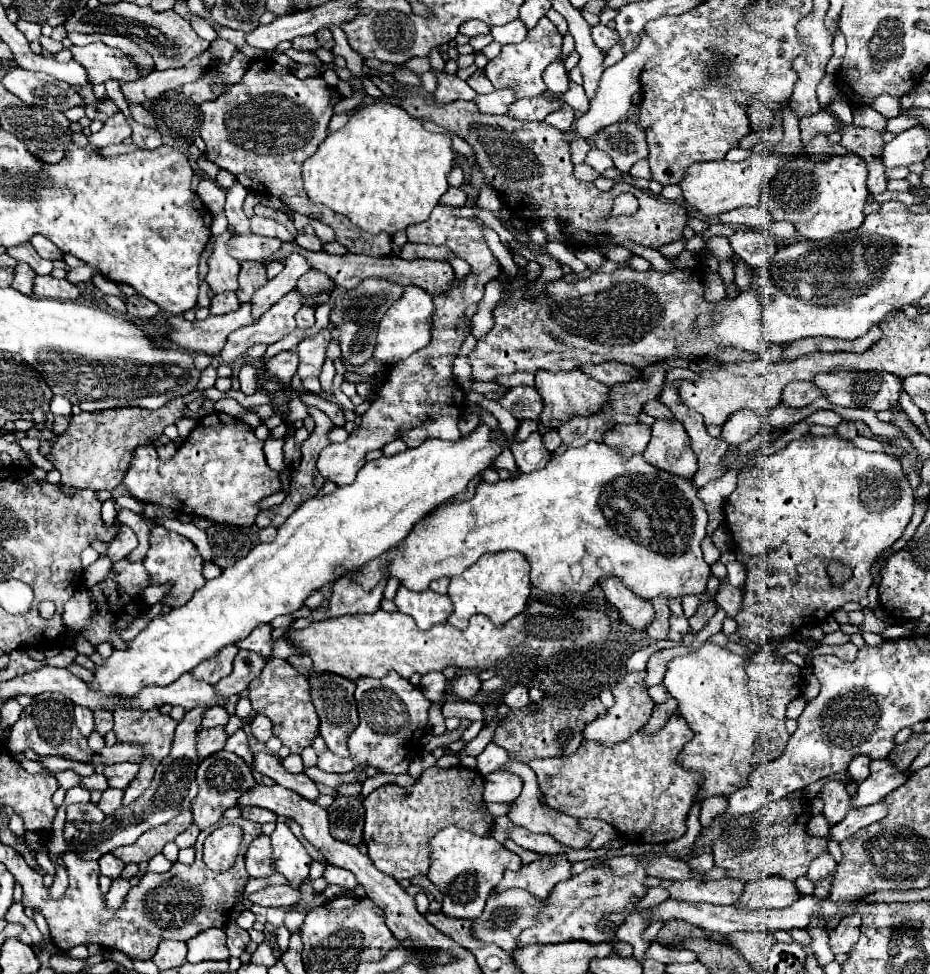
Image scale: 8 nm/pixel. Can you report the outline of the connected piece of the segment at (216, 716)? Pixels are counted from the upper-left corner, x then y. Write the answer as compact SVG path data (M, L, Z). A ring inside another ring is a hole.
M212 706L204 712L202 718L202 728L216 728L216 726L226 726L228 724L228 712L220 706Z

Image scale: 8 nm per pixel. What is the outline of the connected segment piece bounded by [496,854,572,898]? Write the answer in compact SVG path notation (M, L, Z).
M564 854L542 856L528 866L522 866L518 872L506 870L504 878L502 878L502 882L498 884L496 890L524 888L524 890L532 892L534 896L546 898L558 882L572 878L570 868L572 868L572 864Z

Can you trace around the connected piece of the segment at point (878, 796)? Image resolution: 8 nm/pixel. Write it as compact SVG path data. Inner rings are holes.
M888 758L872 760L870 776L868 776L868 780L860 782L858 794L852 798L852 808L862 808L862 806L870 806L874 802L880 802L892 790L902 786L908 780L908 776L912 776L912 772L908 768L900 770Z

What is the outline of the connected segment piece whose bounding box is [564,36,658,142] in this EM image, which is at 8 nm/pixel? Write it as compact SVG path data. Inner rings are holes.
M642 36L640 38L640 46L628 54L622 62L610 66L604 70L600 82L598 82L598 88L596 88L596 94L594 98L590 100L590 110L586 114L582 114L580 118L576 118L574 122L574 130L568 130L564 134L564 140L566 142L572 142L574 138L582 138L582 140L590 140L590 136L598 134L600 130L604 130L606 126L610 124L616 124L626 112L628 108L632 106L632 94L640 90L640 74L642 74L642 68L646 64L646 60L650 60L650 56L658 52L658 48L654 48L654 42L650 42L648 36Z

